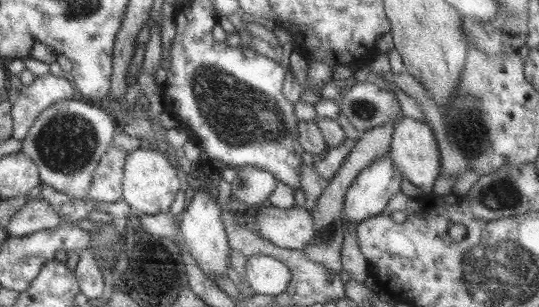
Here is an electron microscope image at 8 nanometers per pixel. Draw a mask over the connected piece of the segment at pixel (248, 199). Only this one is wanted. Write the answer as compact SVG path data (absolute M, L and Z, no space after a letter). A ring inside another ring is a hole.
M238 166L234 168L234 171L236 176L230 184L231 198L254 207L259 206L263 201L267 202L267 198L273 193L277 182L269 171L257 166Z

